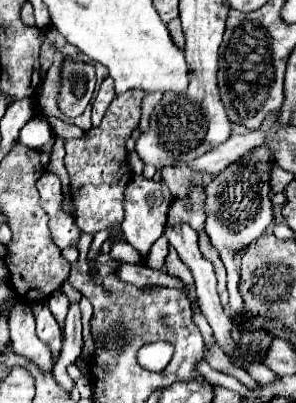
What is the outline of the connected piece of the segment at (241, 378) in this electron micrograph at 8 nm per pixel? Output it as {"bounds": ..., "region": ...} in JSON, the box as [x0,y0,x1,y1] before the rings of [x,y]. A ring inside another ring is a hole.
{"bounds":[204,341,258,387],"region":[[[216,341],[210,351],[205,350],[204,360],[206,360],[213,369],[235,377],[240,383],[245,384],[247,387],[258,386],[245,370],[231,363],[229,357],[219,348]]]}

